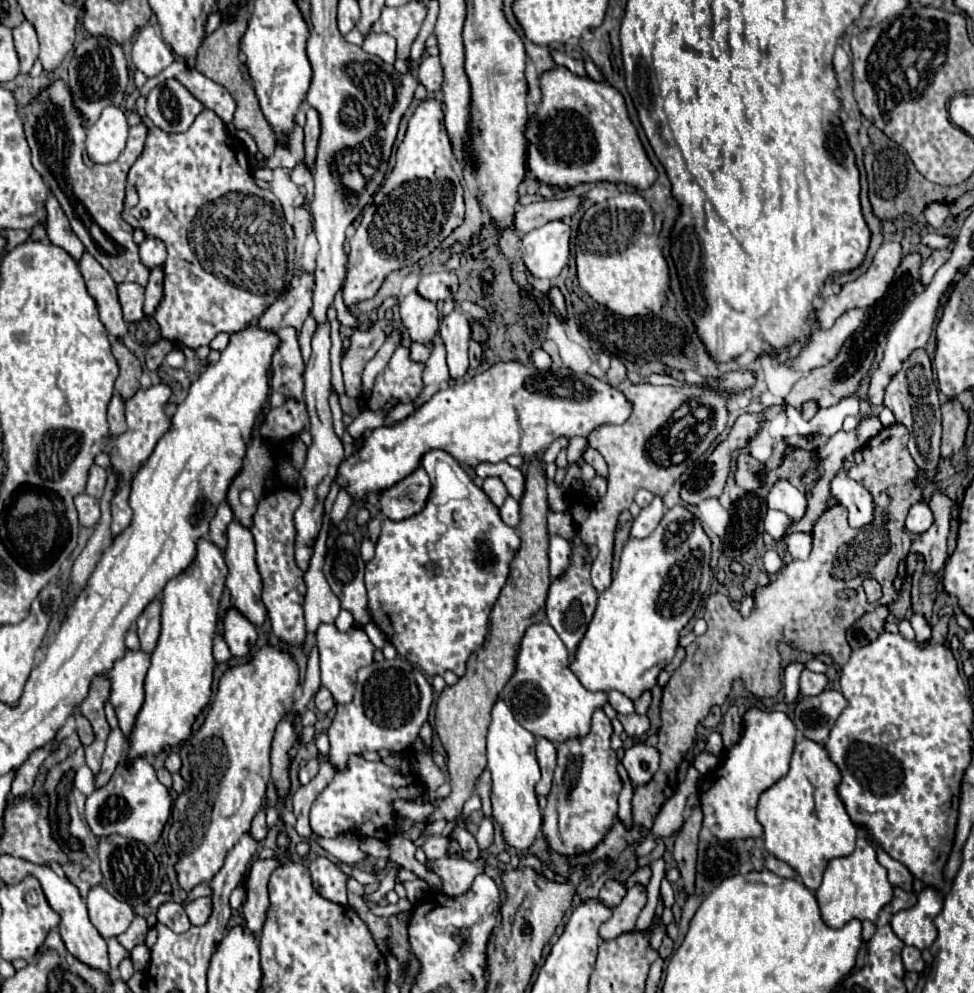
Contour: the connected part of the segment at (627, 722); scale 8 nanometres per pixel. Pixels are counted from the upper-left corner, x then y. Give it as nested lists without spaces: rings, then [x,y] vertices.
[[[618,714],[618,720],[622,722],[624,732],[626,732],[630,738],[640,738],[640,736],[650,728],[648,716],[640,716],[640,714],[622,716],[622,714]]]

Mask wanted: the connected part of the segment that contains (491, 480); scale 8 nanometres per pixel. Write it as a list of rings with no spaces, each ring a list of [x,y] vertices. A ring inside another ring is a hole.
[[[488,476],[488,478],[484,480],[482,490],[490,496],[490,500],[492,500],[496,506],[502,506],[504,500],[506,500],[506,496],[508,496],[506,486],[504,486],[504,482],[502,482],[498,476]]]

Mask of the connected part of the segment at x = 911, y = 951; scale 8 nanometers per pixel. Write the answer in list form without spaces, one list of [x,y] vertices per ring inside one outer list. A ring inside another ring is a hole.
[[[904,946],[902,962],[904,962],[906,972],[922,972],[924,970],[924,960],[920,956],[920,950],[914,946]]]

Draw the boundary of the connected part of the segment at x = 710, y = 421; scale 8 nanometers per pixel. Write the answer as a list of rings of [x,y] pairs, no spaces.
[[[628,382],[624,384],[622,394],[632,402],[628,422],[620,426],[598,426],[588,436],[588,444],[604,456],[610,468],[606,496],[590,508],[590,516],[584,524],[580,524],[582,540],[598,548],[598,556],[592,564],[592,584],[598,592],[604,592],[612,584],[614,528],[618,524],[618,516],[630,508],[636,492],[646,488],[656,496],[664,496],[676,478],[680,478],[680,474],[688,468],[688,454],[692,450],[708,450],[726,426],[724,400],[704,388]]]

